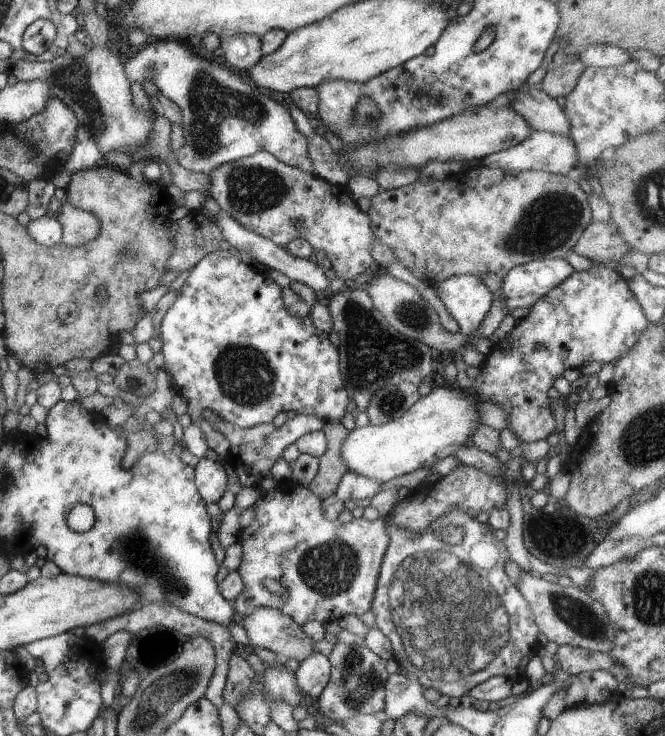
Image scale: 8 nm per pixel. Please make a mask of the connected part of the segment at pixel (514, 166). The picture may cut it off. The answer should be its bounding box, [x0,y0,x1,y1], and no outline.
[478,130,576,176]

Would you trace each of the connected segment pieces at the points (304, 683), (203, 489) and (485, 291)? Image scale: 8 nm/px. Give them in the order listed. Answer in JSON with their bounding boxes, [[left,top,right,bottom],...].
[[294,652,330,699],[194,456,226,502],[433,272,494,335]]

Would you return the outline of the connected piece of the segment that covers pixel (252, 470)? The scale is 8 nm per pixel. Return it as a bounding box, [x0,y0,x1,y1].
[202,411,325,489]

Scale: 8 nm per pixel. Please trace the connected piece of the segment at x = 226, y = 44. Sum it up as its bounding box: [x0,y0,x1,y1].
[220,33,262,72]

